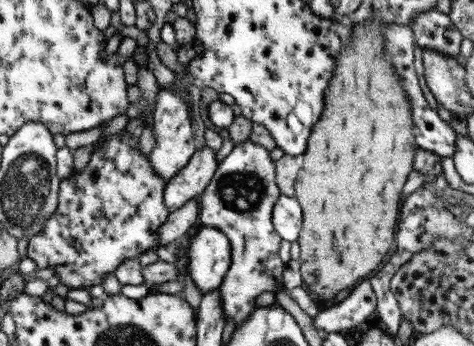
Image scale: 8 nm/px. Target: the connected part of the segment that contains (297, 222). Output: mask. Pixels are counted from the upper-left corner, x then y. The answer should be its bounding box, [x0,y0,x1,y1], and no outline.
[272,194,303,242]

